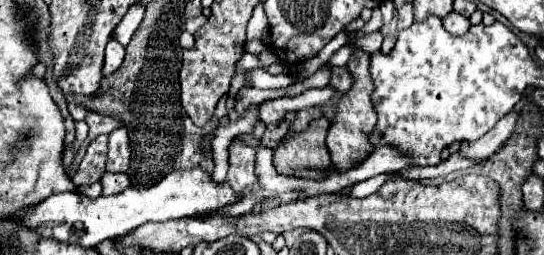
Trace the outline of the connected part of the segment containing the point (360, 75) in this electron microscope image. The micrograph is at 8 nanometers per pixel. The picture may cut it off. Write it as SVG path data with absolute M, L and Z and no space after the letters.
M356 50L350 56L346 68L350 70L350 74L354 78L354 86L338 100L338 110L336 110L334 120L330 124L330 134L326 134L326 146L330 150L332 164L336 164L342 172L354 168L358 158L366 156L366 150L370 150L368 134L376 126L376 112L374 112L372 102L370 102L370 94L374 90L374 84L372 84L370 74L368 74L368 60L370 60L370 56L364 50Z

